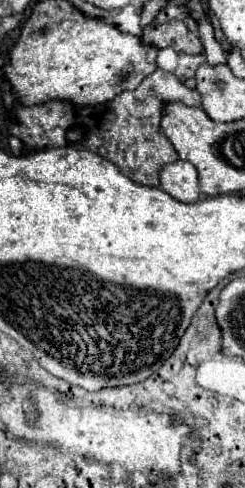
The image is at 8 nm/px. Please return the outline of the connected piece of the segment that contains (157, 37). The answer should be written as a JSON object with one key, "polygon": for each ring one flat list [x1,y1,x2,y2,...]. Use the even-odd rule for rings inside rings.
{"polygon":[[181,19,159,25,157,29,143,29,143,41,155,43,159,49,173,47,177,53,201,53,201,39,191,37,185,23]]}

